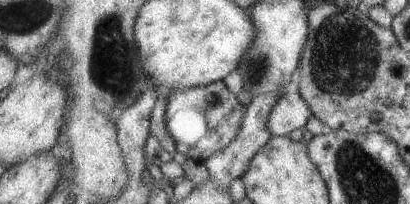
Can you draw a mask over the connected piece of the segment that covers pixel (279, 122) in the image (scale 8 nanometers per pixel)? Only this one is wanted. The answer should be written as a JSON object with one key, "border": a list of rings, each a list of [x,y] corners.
{"border":[[[301,92],[286,94],[274,107],[268,129],[272,136],[288,136],[295,129],[305,127],[311,115],[315,115],[314,111]]]}

